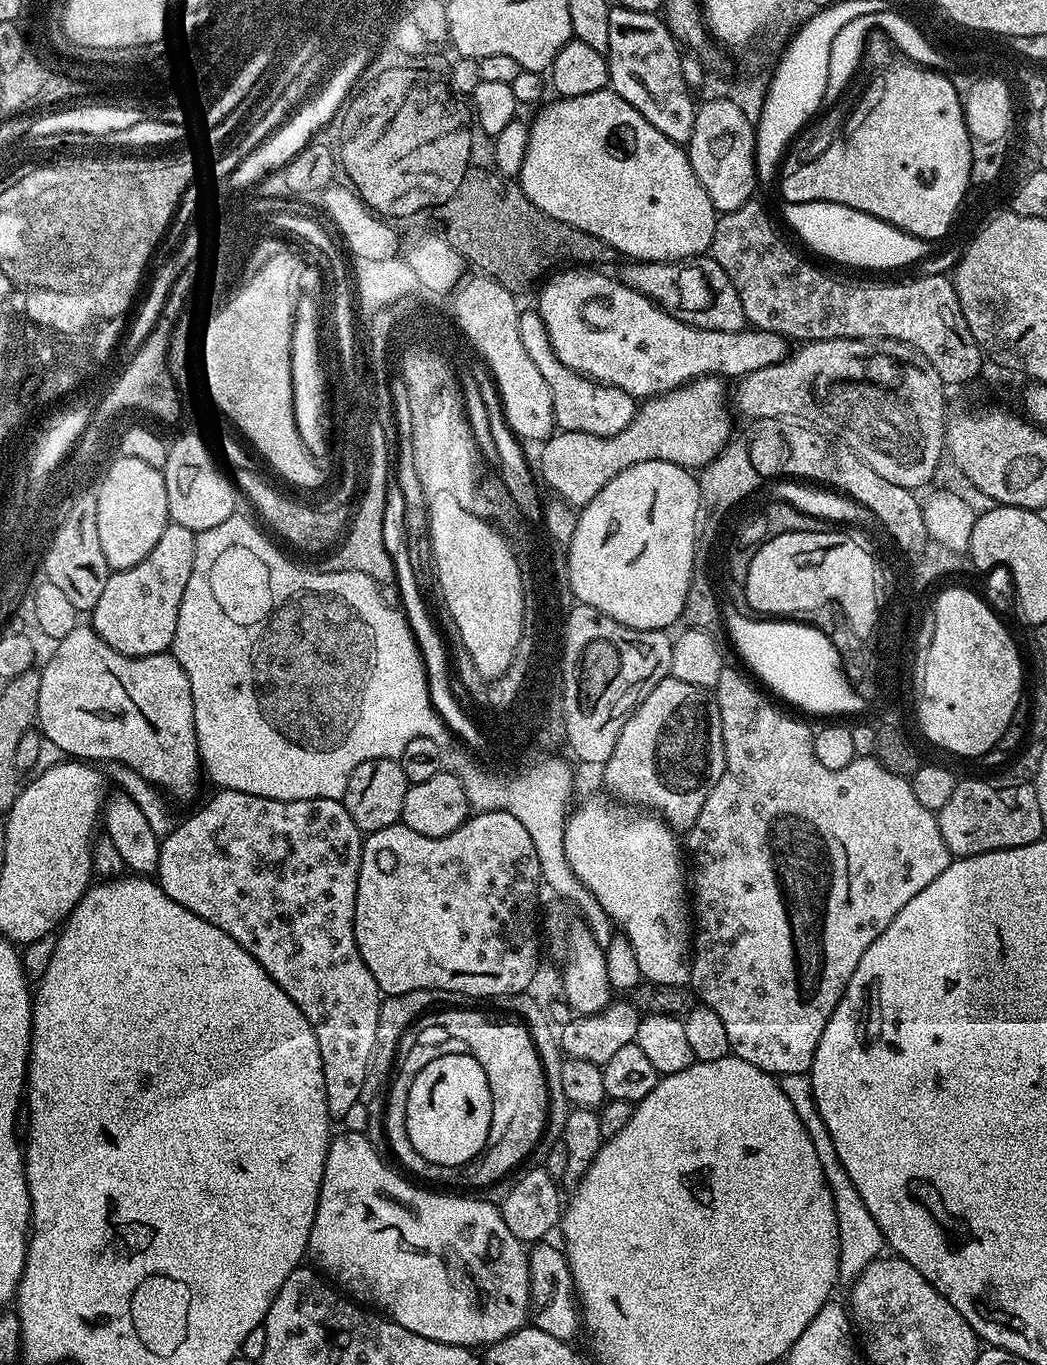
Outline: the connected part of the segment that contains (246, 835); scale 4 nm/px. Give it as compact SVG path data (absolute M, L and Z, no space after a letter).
M225 788L215 793L193 816L188 816L180 825L178 823L171 829L168 835L160 840L160 857L158 858L155 879L160 885L160 889L174 902L186 906L198 918L206 918L218 930L230 934L238 946L242 946L256 959L286 990L288 997L306 1014L314 1034L318 1038L318 1050L322 1054L322 1074L326 1078L326 1106L328 1115L333 1121L343 1121L344 1115L352 1109L355 1104L360 1103L359 1095L362 1089L362 1082L366 1077L366 1066L370 1059L370 1050L373 1049L374 1033L378 1031L378 1010L382 993L378 982L374 982L374 974L362 962L362 954L356 945L354 938L354 906L356 905L356 895L358 894L358 874L360 873L360 850L362 847L362 833L354 818L344 809L343 803L338 800L327 800L318 798L317 800L275 800L274 798L262 798L254 794L246 794L238 790Z

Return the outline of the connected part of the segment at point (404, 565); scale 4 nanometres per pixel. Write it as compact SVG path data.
M397 482L389 483L386 490L386 510L382 510L382 542L386 542L386 550L390 554L392 565L396 571L394 584L395 587L400 587L400 596L404 599L402 611L408 625L412 627L412 634L416 638L416 643L420 646L420 655L424 657L424 671L428 674L428 693L432 699L432 709L440 715L442 722L455 739L457 736L464 744L476 744L479 740L482 740L482 733L477 721L468 717L467 710L460 705L460 700L456 697L455 690L452 689L452 680L448 677L448 652L444 649L444 640L436 633L436 628L432 625L431 618L428 617L429 605L415 598L416 589L413 587L411 578L413 567L410 566L407 553L405 513L406 507L402 487Z

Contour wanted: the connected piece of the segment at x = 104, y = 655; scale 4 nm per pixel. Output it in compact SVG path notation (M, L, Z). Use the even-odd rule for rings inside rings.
M78 626L74 630L70 630L70 634L66 634L66 638L55 641L53 648L56 649L53 650L52 657L45 662L44 668L39 669L40 685L38 686L36 720L42 736L60 747L65 757L75 758L81 762L103 762L105 760L124 762L126 766L134 769L142 778L148 780L149 784L163 790L168 796L170 794L184 800L190 799L196 792L196 783L199 782L200 776L202 780L202 765L198 750L198 738L194 730L194 698L190 694L190 678L186 678L186 670L182 670L182 666L175 656L168 652L159 652L149 656L127 656L114 650L106 642L102 642L102 638L91 626Z

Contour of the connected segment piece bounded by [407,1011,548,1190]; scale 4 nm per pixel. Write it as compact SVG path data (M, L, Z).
M437 1011L435 1018L444 1024L452 1036L460 1036L460 1040L468 1040L472 1044L472 1052L480 1056L480 1064L488 1068L488 1080L492 1080L492 1092L496 1092L496 1120L492 1120L492 1140L488 1140L488 1152L476 1160L476 1164L451 1168L450 1166L434 1166L409 1159L408 1168L413 1177L421 1181L433 1180L433 1185L461 1184L461 1189L479 1190L493 1184L496 1180L505 1179L515 1164L520 1164L532 1152L532 1147L546 1132L548 1118L548 1083L542 1070L540 1055L536 1053L534 1042L527 1028L519 1022L508 1020L491 1020L485 1016L441 1016Z

